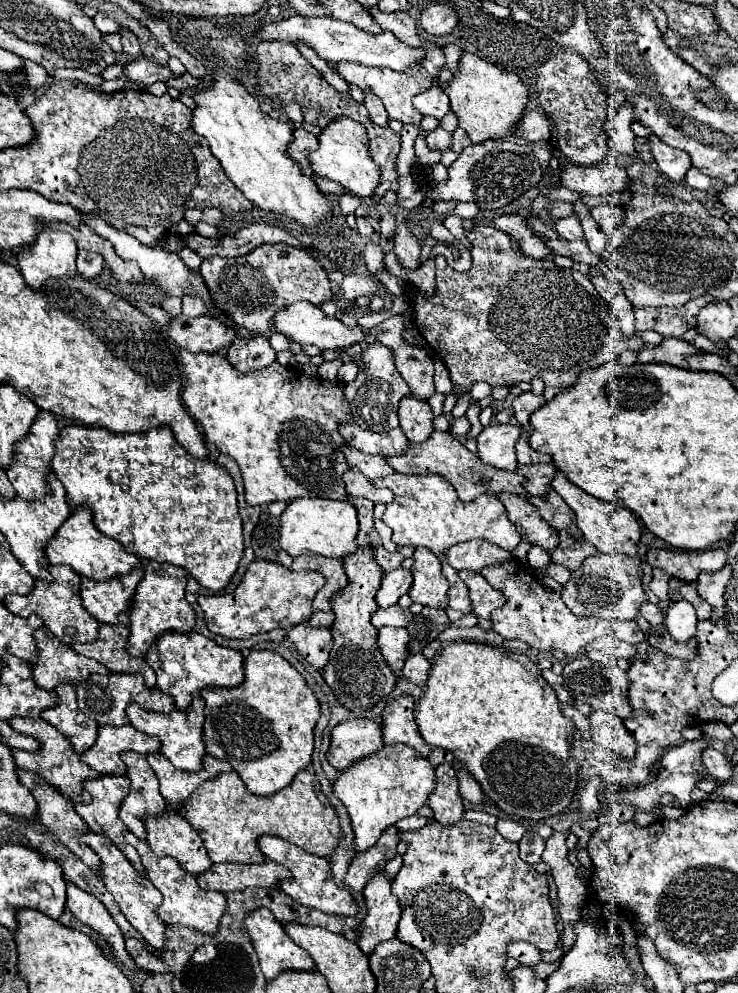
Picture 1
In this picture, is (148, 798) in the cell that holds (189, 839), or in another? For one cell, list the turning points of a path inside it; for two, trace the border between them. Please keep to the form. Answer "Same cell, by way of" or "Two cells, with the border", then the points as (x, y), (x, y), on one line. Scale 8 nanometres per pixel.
Two cells, with the border (146, 840), (146, 818), (149, 815), (153, 815), (153, 817), (159, 816), (160, 814), (166, 812), (168, 808)

